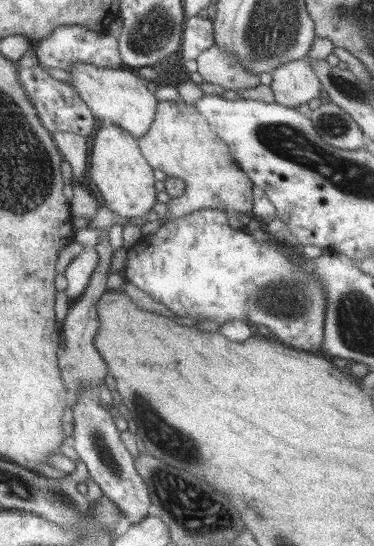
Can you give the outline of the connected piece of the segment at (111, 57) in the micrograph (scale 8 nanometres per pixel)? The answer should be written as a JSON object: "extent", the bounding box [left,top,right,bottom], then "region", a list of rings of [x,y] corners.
{"extent":[35,24,124,71],"region":[[[80,24],[61,25],[35,46],[38,62],[49,68],[62,68],[69,71],[75,63],[94,64],[103,68],[119,69],[124,67],[118,49],[117,37],[109,30],[98,33]]]}

